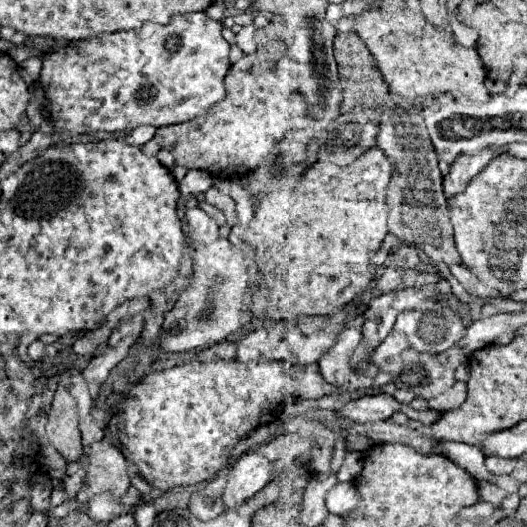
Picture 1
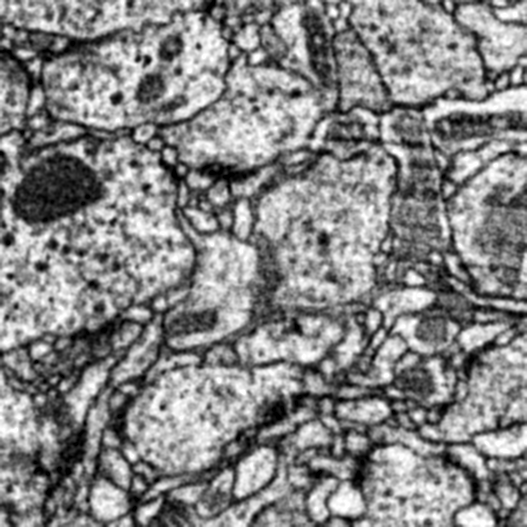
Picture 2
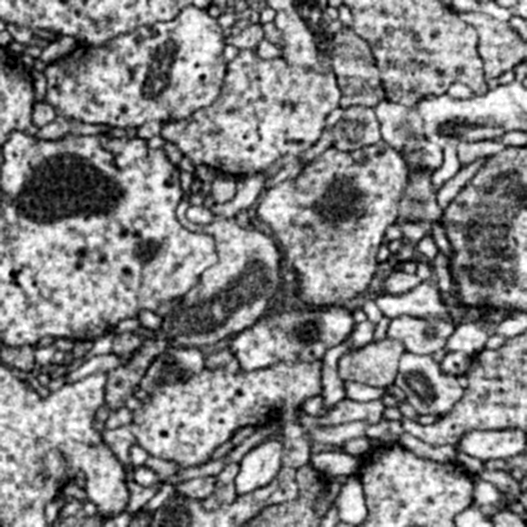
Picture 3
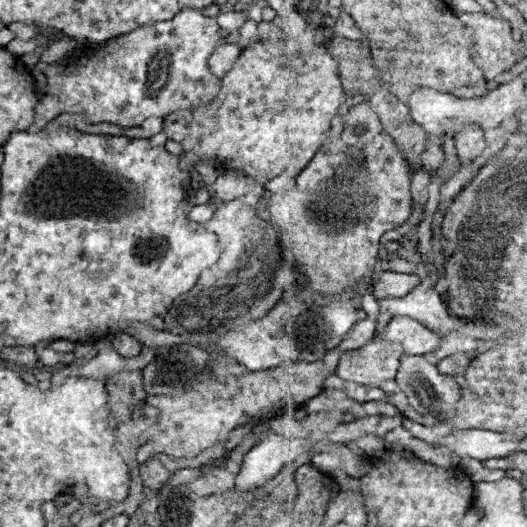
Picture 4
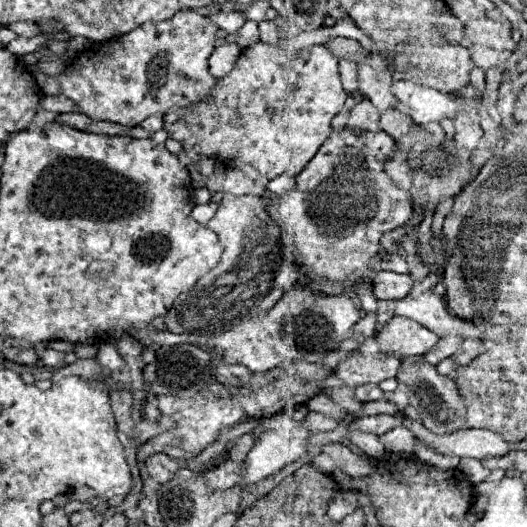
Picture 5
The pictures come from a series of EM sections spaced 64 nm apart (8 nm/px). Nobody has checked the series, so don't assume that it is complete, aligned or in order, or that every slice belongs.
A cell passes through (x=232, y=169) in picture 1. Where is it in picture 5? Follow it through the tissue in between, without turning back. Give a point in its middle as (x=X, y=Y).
(x=275, y=110)

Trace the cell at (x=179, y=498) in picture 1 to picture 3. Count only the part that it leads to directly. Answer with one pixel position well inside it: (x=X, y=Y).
(x=200, y=488)

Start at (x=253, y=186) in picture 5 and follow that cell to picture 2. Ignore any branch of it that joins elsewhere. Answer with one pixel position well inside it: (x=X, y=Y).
(x=219, y=195)

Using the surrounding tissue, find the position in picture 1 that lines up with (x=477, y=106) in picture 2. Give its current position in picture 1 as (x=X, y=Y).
(x=477, y=106)

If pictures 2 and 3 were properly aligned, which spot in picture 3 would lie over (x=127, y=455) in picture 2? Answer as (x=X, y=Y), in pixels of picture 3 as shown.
(x=127, y=455)

